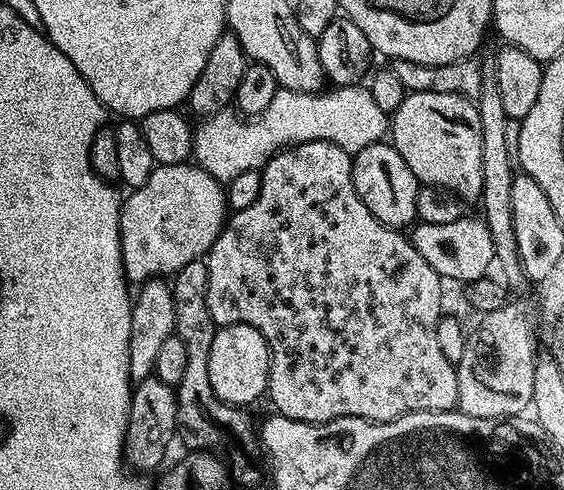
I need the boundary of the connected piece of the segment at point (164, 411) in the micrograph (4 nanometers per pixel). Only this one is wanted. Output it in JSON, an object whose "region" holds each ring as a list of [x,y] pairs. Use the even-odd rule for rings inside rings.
{"region":[[[154,376],[136,382],[129,399],[129,418],[125,421],[124,464],[141,473],[149,473],[157,468],[160,470],[166,464],[165,452],[176,437],[177,394],[174,386],[163,383]]]}

